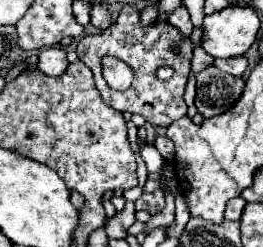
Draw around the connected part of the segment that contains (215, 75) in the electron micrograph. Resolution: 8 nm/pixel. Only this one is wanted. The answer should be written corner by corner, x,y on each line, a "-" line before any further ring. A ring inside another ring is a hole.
213,64
197,74
197,98
195,106
203,118
213,118
229,110
243,92
245,82
237,76
221,72

